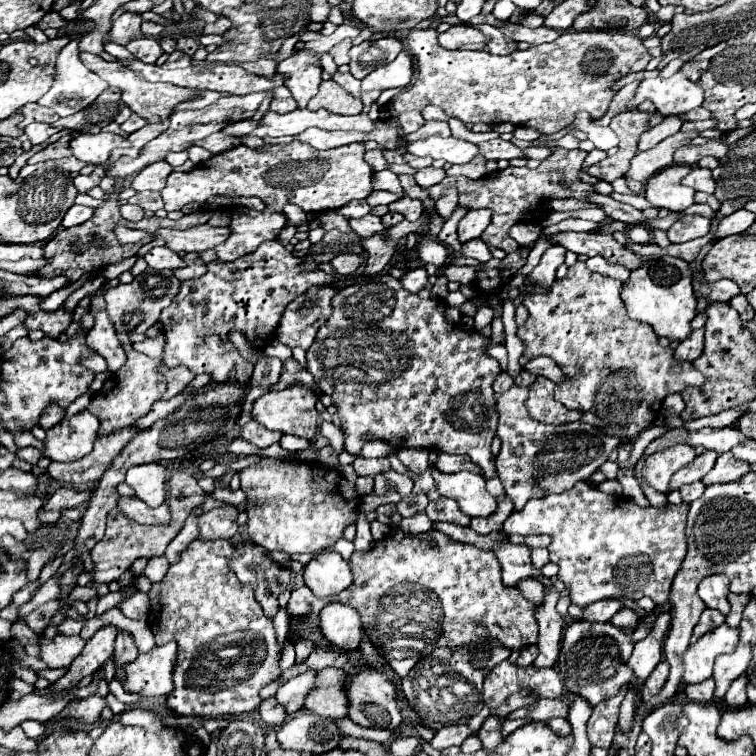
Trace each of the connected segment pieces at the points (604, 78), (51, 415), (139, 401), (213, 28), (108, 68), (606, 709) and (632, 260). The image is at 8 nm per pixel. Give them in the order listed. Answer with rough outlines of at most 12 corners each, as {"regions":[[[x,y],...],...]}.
{"regions":[[[409,30],[411,86],[463,124],[555,134],[599,120],[651,60],[639,36],[565,30],[509,56]],[[49,406],[39,418],[39,426],[53,428],[65,416],[61,406]],[[123,344],[127,364],[87,406],[99,436],[135,424],[165,392],[161,358]],[[229,18],[205,24],[203,34],[225,34],[231,28]],[[101,56],[81,62],[123,90],[123,102],[147,122],[199,94],[197,88],[151,84]],[[623,690],[593,708],[587,734],[593,746],[609,748],[617,728]],[[559,232],[549,236],[569,252],[597,256],[629,270],[643,258],[611,234]]]}

